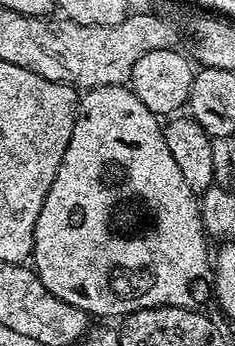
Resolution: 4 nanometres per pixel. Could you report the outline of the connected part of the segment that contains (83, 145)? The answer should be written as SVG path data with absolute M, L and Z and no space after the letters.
M113 84L91 88L81 97L78 106L78 117L72 130L72 138L68 142L68 150L64 150L64 162L60 162L60 170L56 170L56 182L52 182L52 190L48 190L48 198L44 198L44 210L40 210L40 218L36 218L36 234L34 235L34 254L32 267L37 272L40 282L44 282L53 296L68 302L68 306L76 306L89 312L91 317L118 316L125 318L131 312L145 308L192 308L203 307L202 303L212 296L212 252L206 249L208 235L202 227L199 197L184 182L180 170L176 166L172 154L168 150L168 142L164 142L163 125L159 117L136 98L126 84Z

